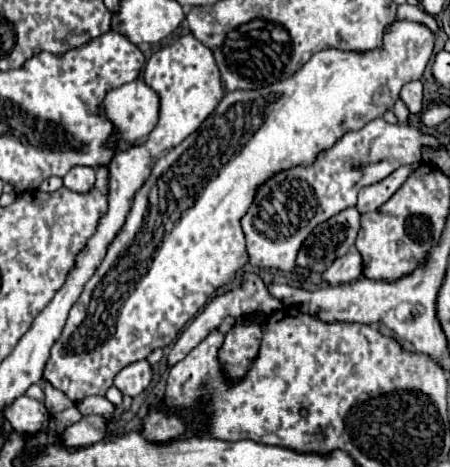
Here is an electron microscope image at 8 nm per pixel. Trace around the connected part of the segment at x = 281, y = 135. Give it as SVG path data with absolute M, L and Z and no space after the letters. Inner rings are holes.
M395 19L383 33L383 45L373 51L341 51L329 47L315 53L283 81L261 89L225 93L195 133L155 161L151 175L133 197L125 225L109 243L95 275L85 283L83 293L71 307L65 329L51 347L43 377L71 401L79 403L87 395L105 395L113 385L113 377L125 365L141 361L153 349L173 343L185 323L205 307L207 299L219 287L231 283L249 263L239 219L253 203L257 185L281 169L309 165L309 161L315 161L317 149L333 145L345 129L361 129L361 125L393 109L401 85L421 79L433 55L433 39L427 25Z

